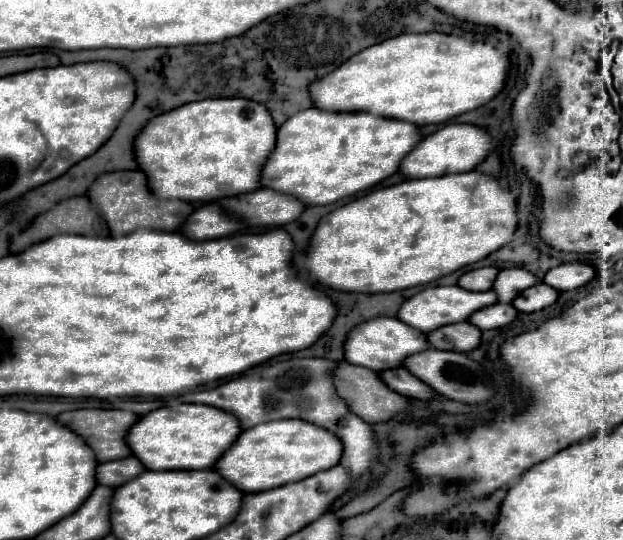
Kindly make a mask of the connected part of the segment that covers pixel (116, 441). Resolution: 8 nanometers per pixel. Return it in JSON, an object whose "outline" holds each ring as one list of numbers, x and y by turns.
{"outline":[[91,408,91,410,73,410,73,412,63,412,57,416,57,420,65,426,69,426,75,434,79,434,95,452,95,458,99,462,109,462,109,460,119,460,131,454,127,446,127,432,129,428,139,420,137,414,127,412,127,410,101,410,101,408]]}

